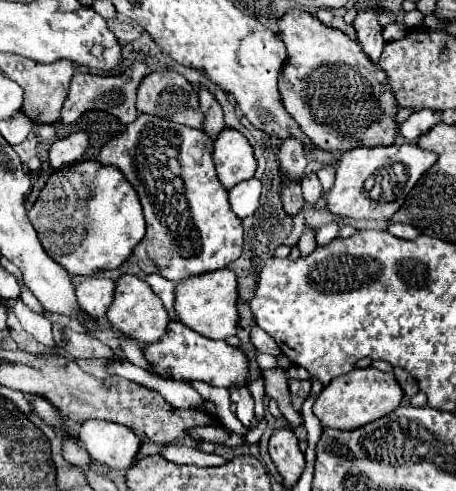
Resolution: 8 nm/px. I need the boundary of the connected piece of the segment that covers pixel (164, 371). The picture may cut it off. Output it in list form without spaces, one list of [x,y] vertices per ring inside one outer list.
[[[171,321],[167,327],[167,333],[161,341],[151,343],[145,347],[145,357],[155,367],[153,373],[157,375],[171,375],[175,381],[205,381],[215,387],[233,387],[243,385],[249,379],[249,361],[243,349],[231,347],[225,341],[211,341],[203,335],[197,335],[193,329],[179,321]]]

